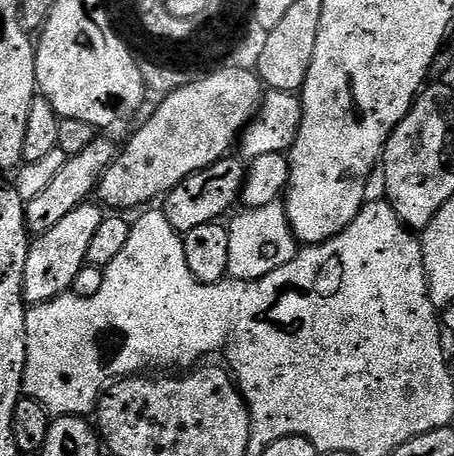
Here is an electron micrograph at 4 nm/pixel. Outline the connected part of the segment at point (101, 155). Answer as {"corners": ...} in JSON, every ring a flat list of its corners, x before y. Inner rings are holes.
{"corners":[[97,136,91,144,80,147,74,153,77,155,69,156,59,168,59,172,47,184,47,188,25,203,25,226,30,235,36,236,55,228,55,224,59,224,63,216,68,216,71,212,75,212,75,208,90,201,94,197,98,184,101,183,101,177,105,175,106,168,117,157,117,151,116,145,112,146,107,139]]}

